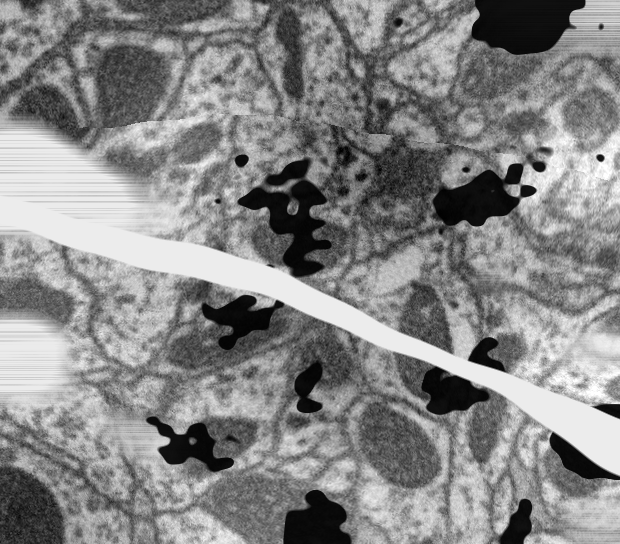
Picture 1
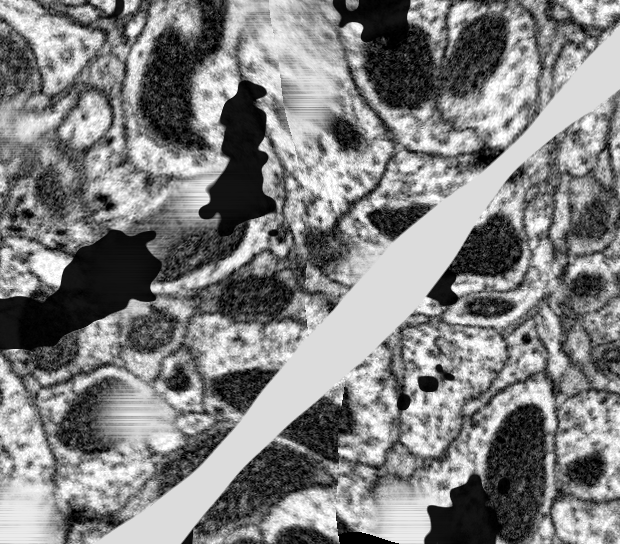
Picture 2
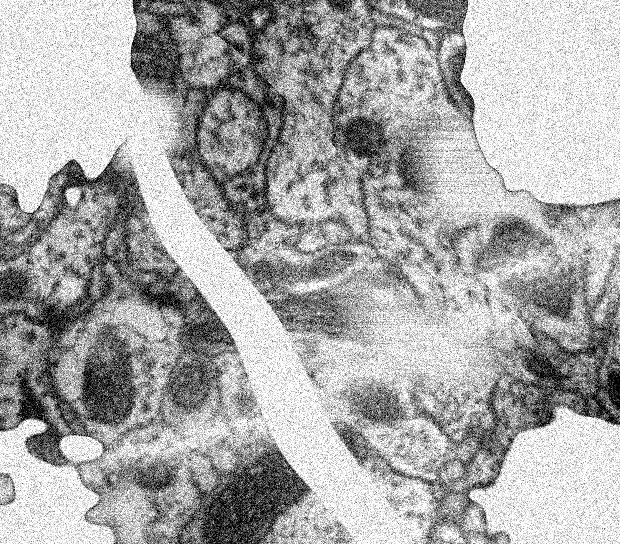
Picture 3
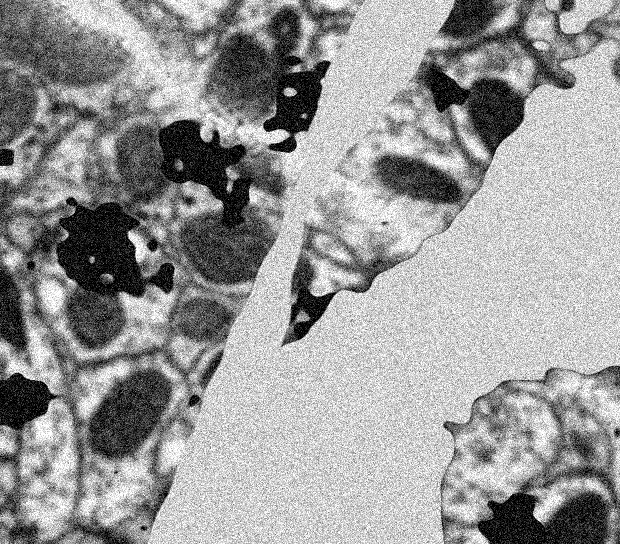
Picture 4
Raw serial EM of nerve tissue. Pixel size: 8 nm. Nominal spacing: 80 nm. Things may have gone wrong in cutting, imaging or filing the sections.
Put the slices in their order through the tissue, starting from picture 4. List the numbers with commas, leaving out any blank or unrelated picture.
4, 2, 1, 3

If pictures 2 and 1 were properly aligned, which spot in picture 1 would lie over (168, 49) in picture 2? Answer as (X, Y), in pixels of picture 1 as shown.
(336, 99)

